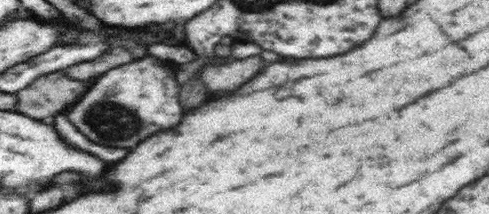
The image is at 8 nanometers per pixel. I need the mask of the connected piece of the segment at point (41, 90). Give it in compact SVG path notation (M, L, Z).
M60 71L36 78L16 94L16 110L32 120L42 120L62 112L68 104L76 103L87 91L82 80L72 80Z

